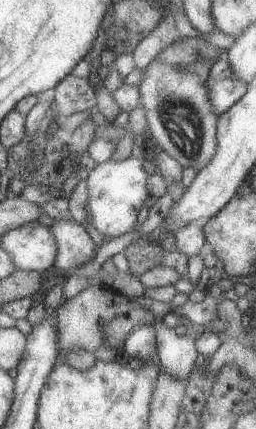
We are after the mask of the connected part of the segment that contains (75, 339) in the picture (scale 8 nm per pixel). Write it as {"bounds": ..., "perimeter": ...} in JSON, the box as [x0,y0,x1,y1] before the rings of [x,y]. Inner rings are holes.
{"bounds":[56,285,153,356],"perimeter":[[[90,285],[74,295],[74,299],[66,299],[56,311],[56,335],[58,335],[58,356],[70,349],[82,349],[94,352],[99,347],[108,347],[115,352],[115,347],[124,344],[126,335],[136,325],[150,325],[153,315],[134,298],[128,299],[120,292],[100,289]]]}

